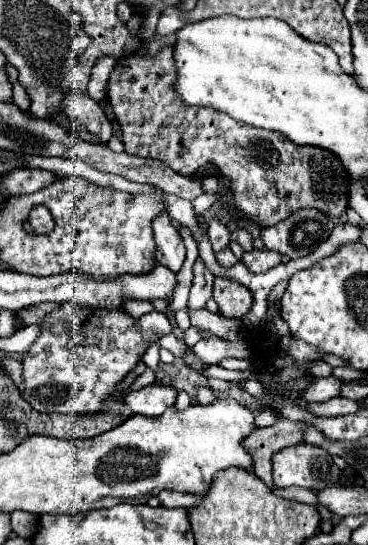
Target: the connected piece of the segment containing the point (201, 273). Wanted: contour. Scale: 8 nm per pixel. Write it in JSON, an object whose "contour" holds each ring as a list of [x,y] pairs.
{"contour":[[[198,258],[196,264],[194,264],[194,280],[192,280],[190,300],[188,300],[190,312],[206,308],[206,302],[212,298],[212,282],[214,282],[214,276],[210,274],[210,270]]]}

